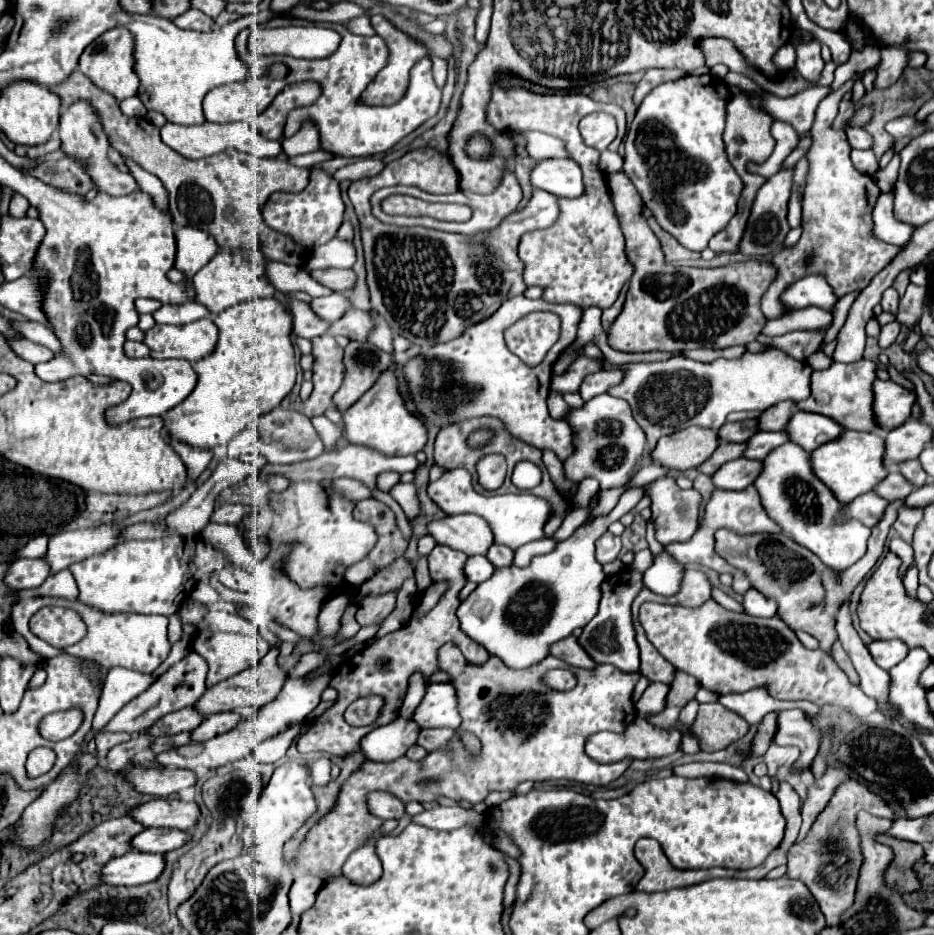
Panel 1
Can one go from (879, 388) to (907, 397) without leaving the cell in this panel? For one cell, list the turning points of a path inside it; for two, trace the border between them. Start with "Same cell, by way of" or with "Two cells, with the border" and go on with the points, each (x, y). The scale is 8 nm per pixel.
Same cell, by way of (902, 400)

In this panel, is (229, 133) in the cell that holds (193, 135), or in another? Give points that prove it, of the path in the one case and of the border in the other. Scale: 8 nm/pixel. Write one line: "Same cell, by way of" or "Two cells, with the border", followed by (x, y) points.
Same cell, by way of (210, 135)

